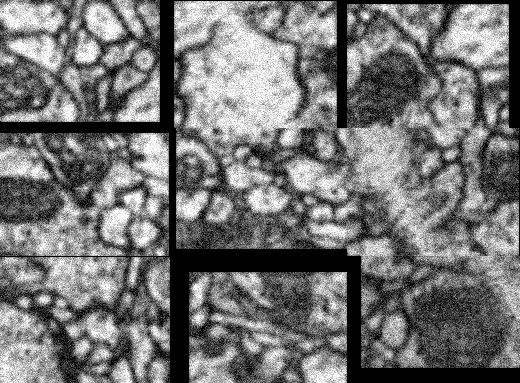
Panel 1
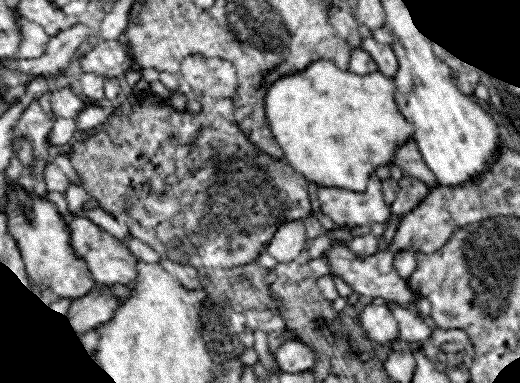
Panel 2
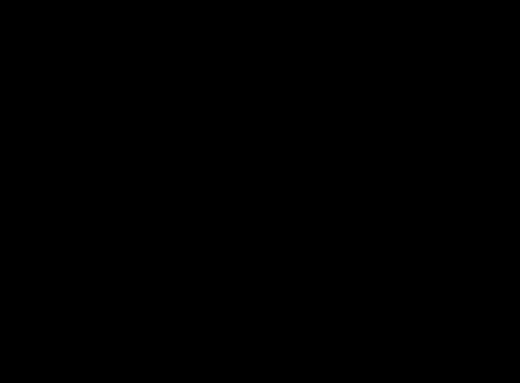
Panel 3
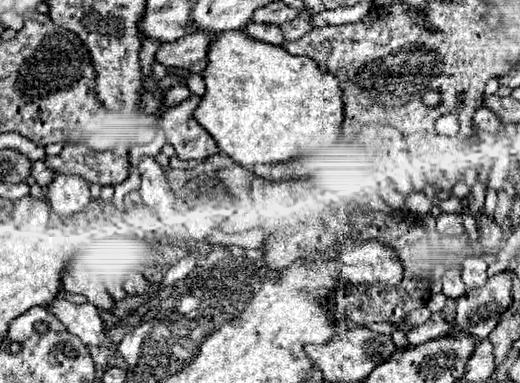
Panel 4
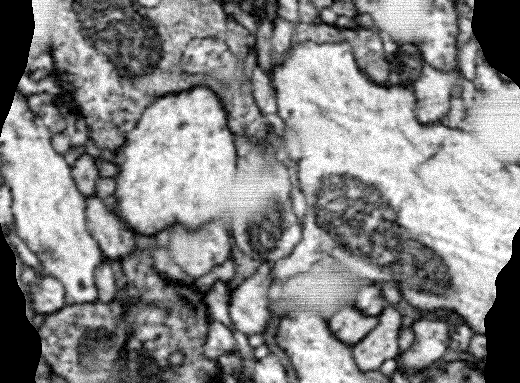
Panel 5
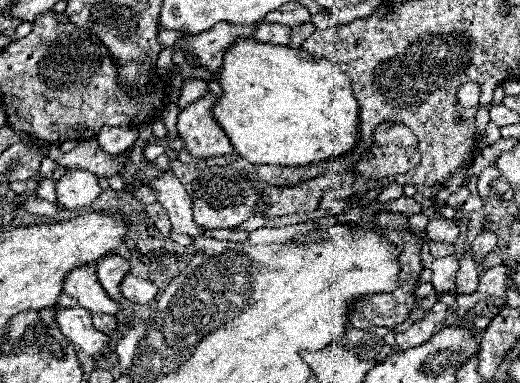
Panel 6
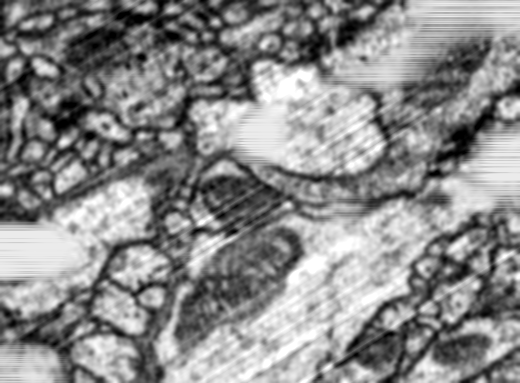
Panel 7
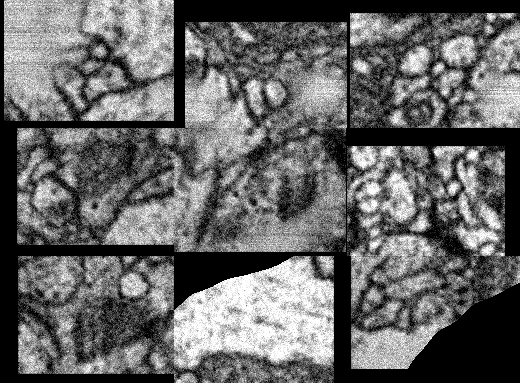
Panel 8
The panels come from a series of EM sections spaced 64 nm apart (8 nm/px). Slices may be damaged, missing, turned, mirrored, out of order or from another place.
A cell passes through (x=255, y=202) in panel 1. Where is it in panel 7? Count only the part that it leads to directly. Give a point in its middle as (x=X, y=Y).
(x=72, y=176)

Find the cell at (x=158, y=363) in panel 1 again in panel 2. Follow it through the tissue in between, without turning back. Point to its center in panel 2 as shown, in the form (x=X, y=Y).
(x=34, y=37)

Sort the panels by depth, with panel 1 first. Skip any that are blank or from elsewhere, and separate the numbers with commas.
1, 2, 8, 4, 6, 5, 7

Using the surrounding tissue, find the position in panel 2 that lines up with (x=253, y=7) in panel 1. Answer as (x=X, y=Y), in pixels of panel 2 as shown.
(x=380, y=63)

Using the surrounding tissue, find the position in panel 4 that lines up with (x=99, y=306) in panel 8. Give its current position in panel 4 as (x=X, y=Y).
(x=391, y=101)

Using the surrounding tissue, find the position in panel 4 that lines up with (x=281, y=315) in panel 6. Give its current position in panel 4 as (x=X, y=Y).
(x=291, y=313)

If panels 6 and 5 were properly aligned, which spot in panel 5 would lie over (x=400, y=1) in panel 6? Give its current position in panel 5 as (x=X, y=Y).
(x=58, y=68)

